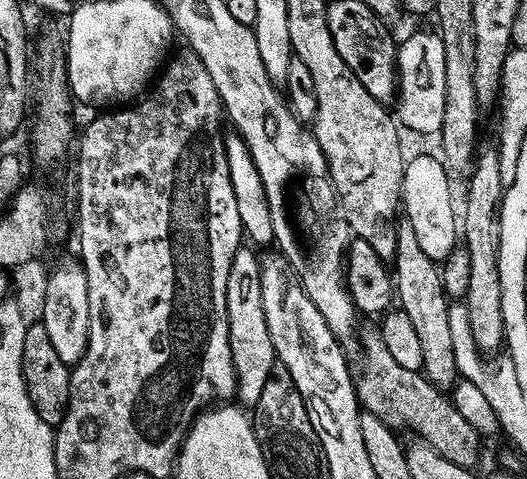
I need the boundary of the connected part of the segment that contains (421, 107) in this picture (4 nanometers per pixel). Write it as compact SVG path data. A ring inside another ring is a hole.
M434 31L409 37L403 44L403 53L400 56L398 53L397 72L398 68L403 75L403 93L399 96L397 111L402 127L423 136L438 137L445 126L446 112L446 48L443 37Z

